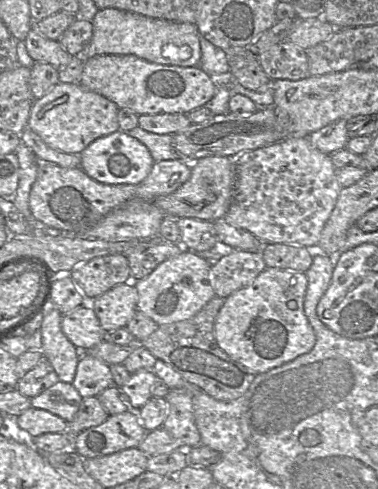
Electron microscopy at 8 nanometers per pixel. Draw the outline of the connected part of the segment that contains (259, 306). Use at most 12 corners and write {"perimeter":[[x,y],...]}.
{"perimeter":[[305,272],[224,300],[219,347],[254,374],[312,350]]}

